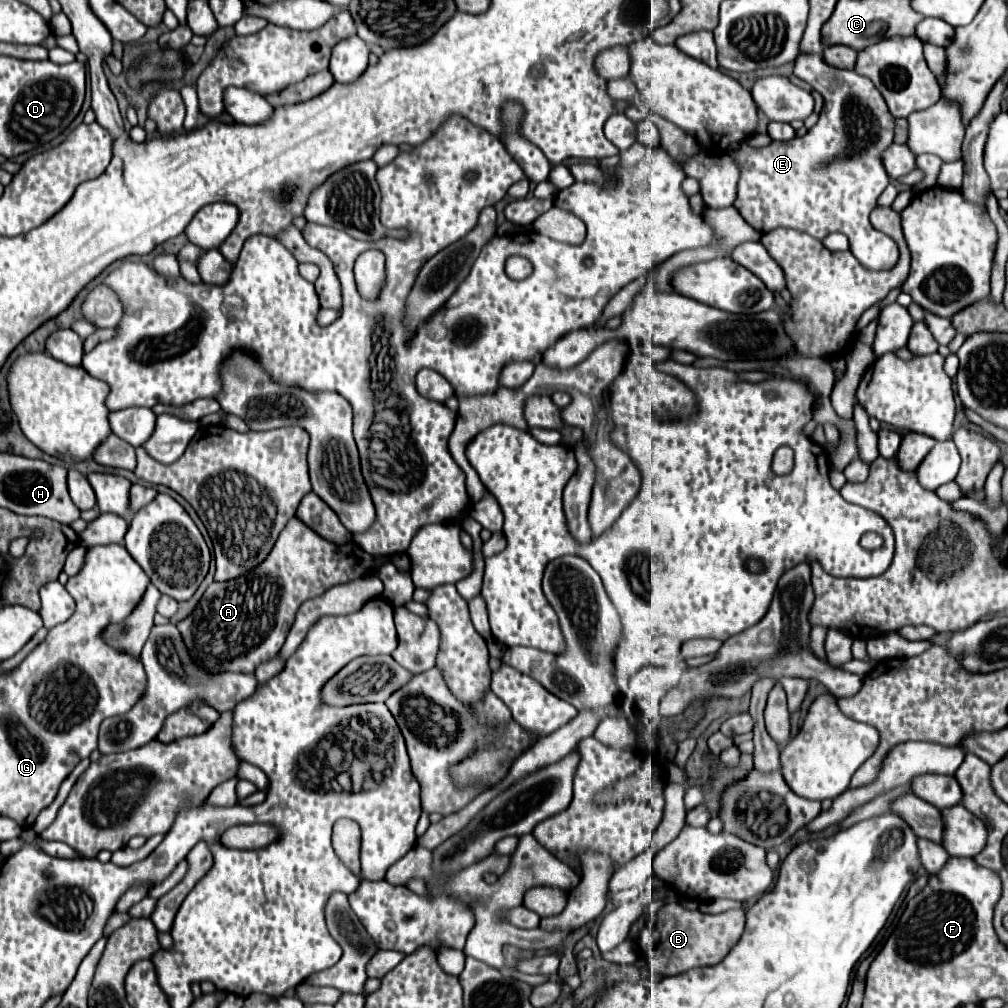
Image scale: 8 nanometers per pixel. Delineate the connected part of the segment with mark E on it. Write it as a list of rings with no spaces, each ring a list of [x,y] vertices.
[[[800,52],[794,74],[824,96],[820,120],[806,132],[804,138],[772,142],[764,148],[750,148],[746,142],[730,148],[730,156],[734,156],[734,160],[740,164],[740,182],[734,206],[760,234],[774,228],[794,228],[822,240],[832,232],[842,232],[850,240],[850,252],[862,266],[870,270],[890,270],[898,262],[898,246],[890,236],[874,230],[868,216],[878,204],[878,196],[890,182],[882,162],[882,152],[894,142],[894,116],[870,78],[860,76],[854,70],[834,68],[826,64],[820,54]]]

